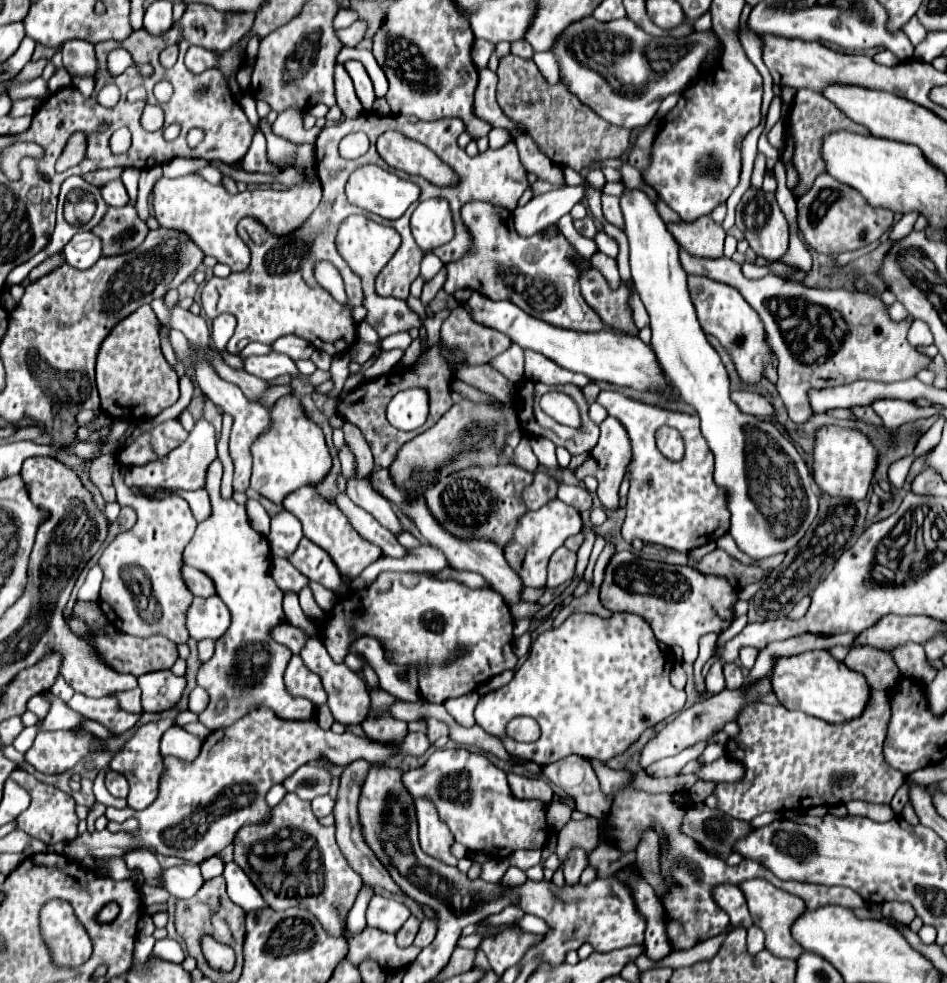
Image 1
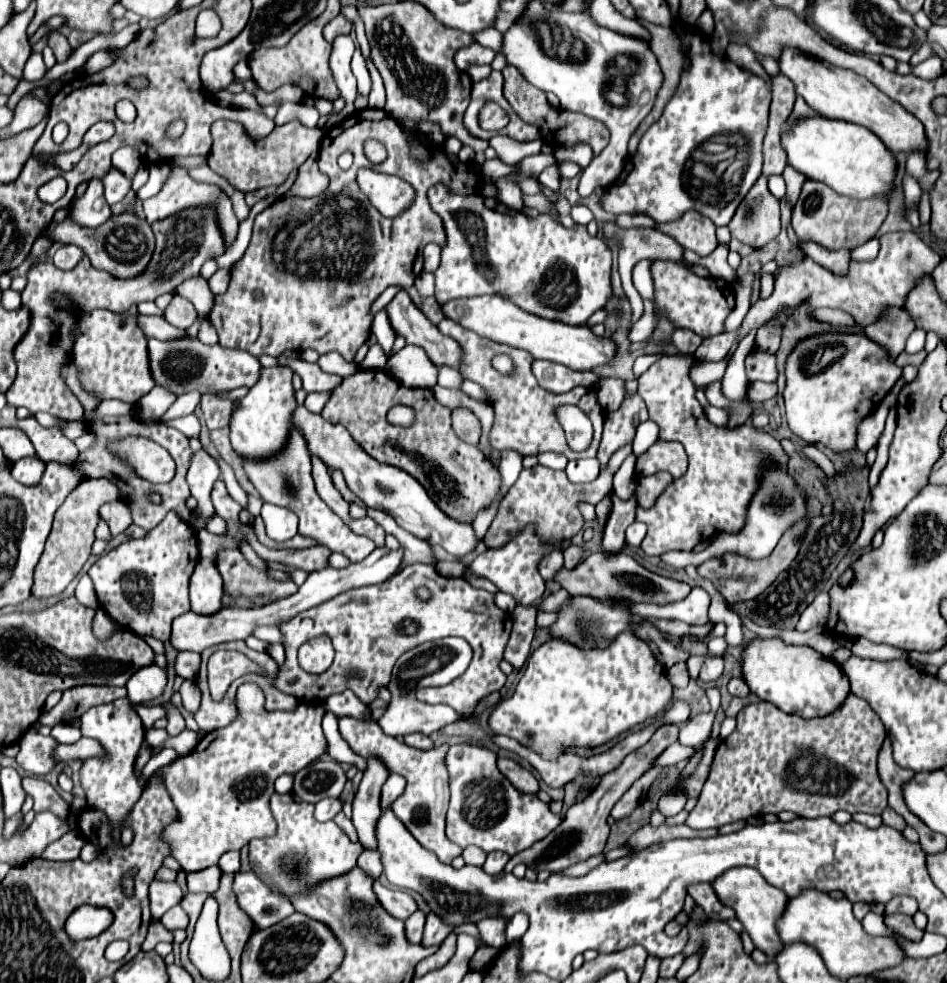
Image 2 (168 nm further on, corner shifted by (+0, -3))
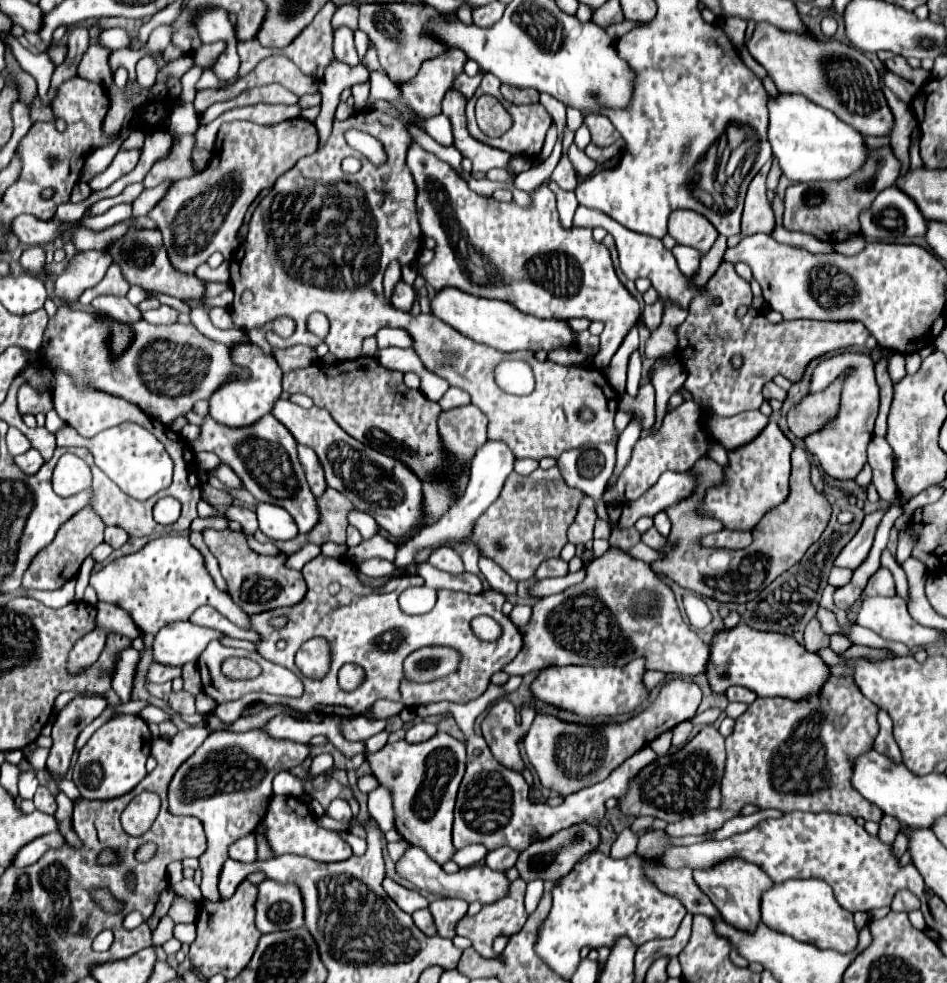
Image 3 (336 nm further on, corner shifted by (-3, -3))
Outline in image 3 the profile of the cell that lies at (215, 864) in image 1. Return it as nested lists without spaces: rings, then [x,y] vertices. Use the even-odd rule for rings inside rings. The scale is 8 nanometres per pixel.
[[[247,835],[247,837],[241,837],[239,841],[235,841],[229,847],[229,857],[235,859],[235,861],[241,861],[241,863],[253,863],[257,859],[257,855],[255,855],[255,835]]]

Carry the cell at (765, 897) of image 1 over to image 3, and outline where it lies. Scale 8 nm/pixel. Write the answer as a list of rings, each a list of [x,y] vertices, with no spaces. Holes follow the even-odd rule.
[[[733,859],[733,861],[723,861],[707,871],[695,871],[693,877],[695,877],[697,885],[709,895],[709,899],[721,911],[723,919],[729,925],[733,925],[745,933],[757,929],[757,925],[761,923],[761,893],[765,889],[769,889],[769,885],[773,885],[773,881],[769,881],[767,873],[761,867],[757,867],[749,861]]]

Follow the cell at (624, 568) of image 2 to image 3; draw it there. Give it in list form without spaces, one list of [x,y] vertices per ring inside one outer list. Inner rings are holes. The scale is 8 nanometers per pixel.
[[[549,559],[549,561],[545,561],[545,563],[537,569],[537,573],[535,573],[537,579],[565,577],[565,575],[567,575],[567,563],[565,563],[563,559]]]

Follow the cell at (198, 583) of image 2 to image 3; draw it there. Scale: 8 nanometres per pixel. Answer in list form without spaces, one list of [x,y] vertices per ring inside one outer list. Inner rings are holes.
[[[203,605],[201,609],[197,609],[191,615],[191,623],[201,625],[201,627],[211,627],[217,629],[221,633],[225,633],[227,637],[235,637],[235,639],[247,639],[247,631],[241,631],[237,625],[233,625],[229,619],[221,617],[221,613],[217,613],[217,609]]]

